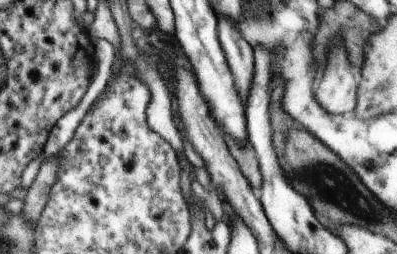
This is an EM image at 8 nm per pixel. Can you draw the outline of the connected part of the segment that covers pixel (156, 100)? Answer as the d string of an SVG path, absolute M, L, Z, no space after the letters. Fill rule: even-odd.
M138 60L139 78L144 82L145 86L150 90L150 101L146 108L147 124L156 133L166 140L176 150L178 154L183 156L183 140L177 126L173 123L173 112L171 104L171 93L165 84L164 78L156 70L143 60Z

